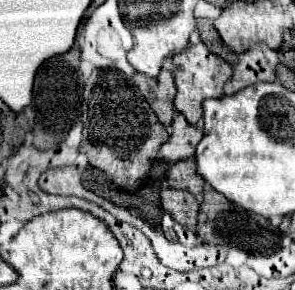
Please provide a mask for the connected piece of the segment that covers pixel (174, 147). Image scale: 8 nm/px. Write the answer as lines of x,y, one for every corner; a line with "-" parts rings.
176,114
172,126
170,126
170,138
162,144
160,154
166,162
180,162
190,160
196,154
196,146
202,140
202,130
196,126
190,126
182,114

